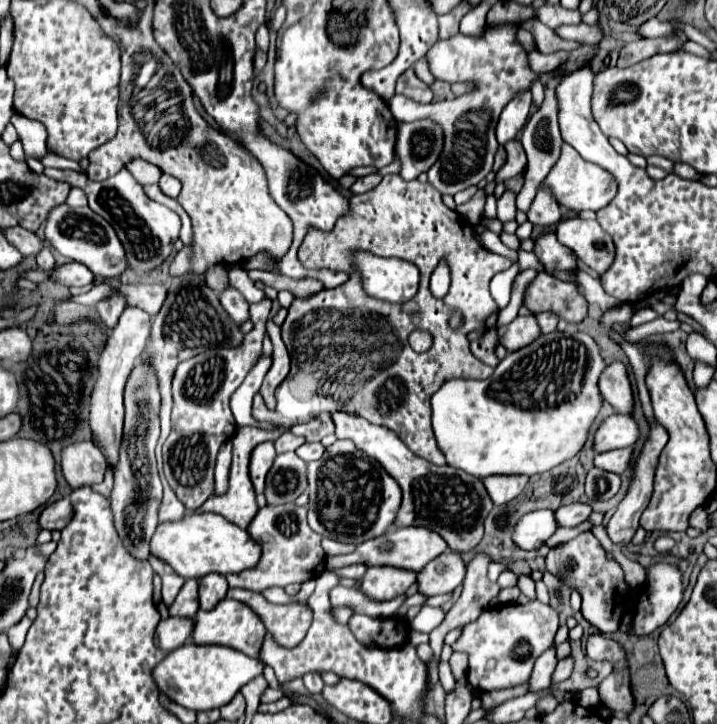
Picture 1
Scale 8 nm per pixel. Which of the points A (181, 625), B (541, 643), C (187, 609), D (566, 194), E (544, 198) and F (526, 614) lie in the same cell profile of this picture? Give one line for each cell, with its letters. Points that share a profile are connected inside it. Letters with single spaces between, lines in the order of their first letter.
A
B F
C
D
E

